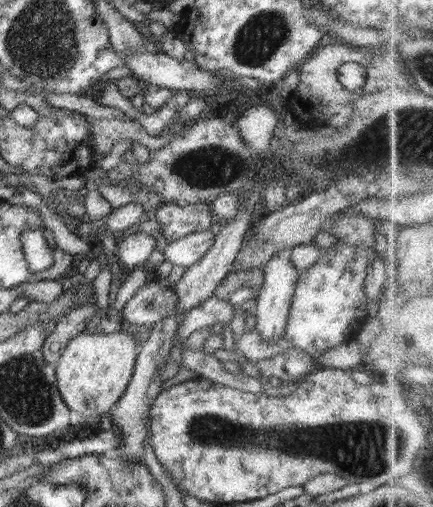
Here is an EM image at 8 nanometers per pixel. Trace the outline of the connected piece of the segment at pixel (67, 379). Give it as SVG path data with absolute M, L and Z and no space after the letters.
M127 328L107 334L80 332L63 349L56 363L55 377L60 397L72 411L82 413L90 421L105 416L126 390L132 378L139 343Z

